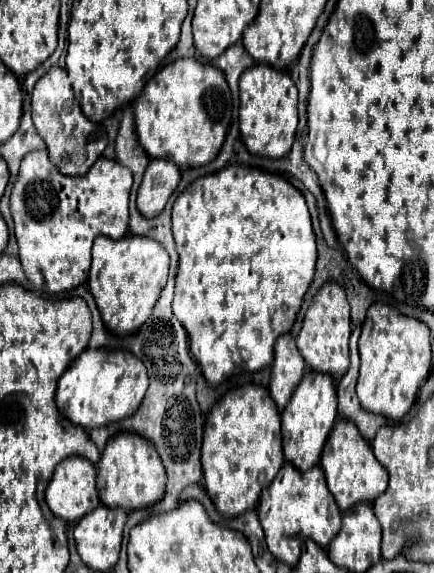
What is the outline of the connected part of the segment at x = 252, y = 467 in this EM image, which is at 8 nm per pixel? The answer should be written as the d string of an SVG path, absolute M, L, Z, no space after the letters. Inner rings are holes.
M241 385L231 391L227 391L209 411L205 419L205 433L203 433L203 447L201 447L201 465L203 465L203 479L205 489L217 509L225 517L237 517L243 511L255 509L259 501L259 493L263 487L267 487L275 473L285 463L283 449L281 449L281 425L279 425L279 409L275 401L271 401L271 395L261 385Z

